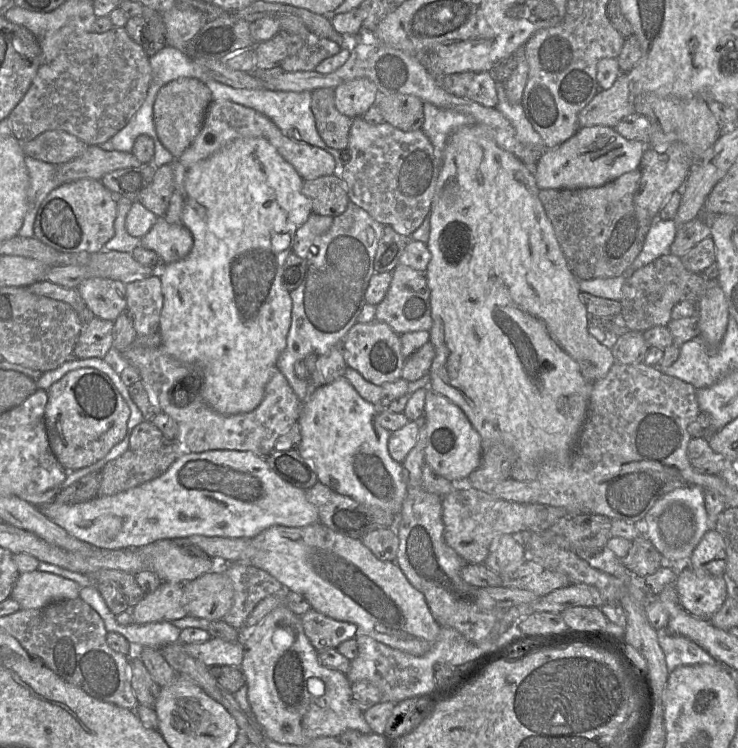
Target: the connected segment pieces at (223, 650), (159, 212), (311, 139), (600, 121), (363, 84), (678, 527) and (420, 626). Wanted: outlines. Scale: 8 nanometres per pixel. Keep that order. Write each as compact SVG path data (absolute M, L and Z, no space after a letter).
M243 637L240 642L210 638L203 643L184 644L185 652L206 666L228 665L240 668L243 660Z
M170 164L155 170L152 182L143 190L139 202L156 216L164 216L174 191L173 172Z
M213 79L207 80L205 84L212 92L213 101L229 100L234 103L252 108L271 119L275 123L275 125L281 130L281 132L289 138L298 142L305 142L312 146L317 146L328 152L330 155L332 155L335 161L335 169L333 174L335 174L339 178L342 178L341 173L343 170L343 162L340 159L340 151L329 147L322 140L317 131L315 118L311 110L311 92L279 91L267 88L240 89L233 88L226 84L217 82Z
M620 73L612 87L600 89L579 112L579 127L607 126L614 128L625 116L634 112L628 73Z
M356 78L334 88L335 107L350 117L362 117L379 98L376 85L367 78Z
M699 486L676 488L660 498L645 515L646 537L664 557L666 563L686 563L703 535L711 528L705 504L704 489Z
M317 522L305 527L271 526L253 537L251 543L255 548L255 553L249 559L248 565L269 573L282 584L286 591L302 595L315 611L337 621L353 623L358 626L360 633L369 635L376 641L390 648L400 650L413 656L423 656L434 646L441 626L434 620L424 595L410 584L397 563L379 560L363 545L361 540L339 534L323 525L321 522Z

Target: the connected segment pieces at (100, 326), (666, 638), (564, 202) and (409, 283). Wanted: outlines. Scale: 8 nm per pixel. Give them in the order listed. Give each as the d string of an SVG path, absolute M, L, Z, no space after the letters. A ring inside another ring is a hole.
M93 315L83 323L73 350L76 359L103 359L113 346L114 322Z
M666 629L658 631L658 641L664 652L669 673L679 666L697 664L715 665L719 663L690 639L681 635L672 635Z
M636 169L600 187L539 190L539 199L577 280L619 276L641 252L654 219L640 218L636 212L634 195L640 179L641 171Z
M398 264L392 271L392 281L384 299L376 305L375 321L388 324L398 335L416 331L430 331L431 315L430 289L425 272Z

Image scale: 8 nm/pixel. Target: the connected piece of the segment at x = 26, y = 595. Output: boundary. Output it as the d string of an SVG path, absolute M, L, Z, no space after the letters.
M34 570L19 574L10 597L21 609L38 609L56 601L78 598L80 589L72 580Z

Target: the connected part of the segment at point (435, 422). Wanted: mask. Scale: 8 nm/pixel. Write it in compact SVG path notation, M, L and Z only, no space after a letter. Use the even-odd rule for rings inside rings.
M427 388L424 410L424 424L427 433L426 464L449 481L468 478L481 463L480 434L457 405L446 397L433 392L430 388Z

